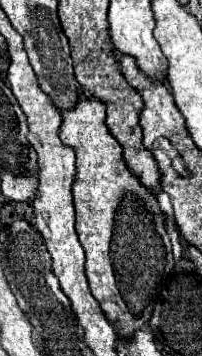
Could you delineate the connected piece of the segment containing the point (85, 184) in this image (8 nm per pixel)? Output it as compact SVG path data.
M79 94L75 108L63 110L61 124L61 142L71 146L77 154L77 174L73 184L75 212L77 212L77 234L79 242L85 250L85 274L91 286L93 296L99 300L105 316L115 326L119 336L131 336L137 328L143 328L153 312L153 294L171 270L173 270L173 254L171 240L165 230L165 214L159 208L157 196L151 188L147 188L141 178L137 178L123 160L123 148L117 138L107 128L105 102L97 98L87 98Z

